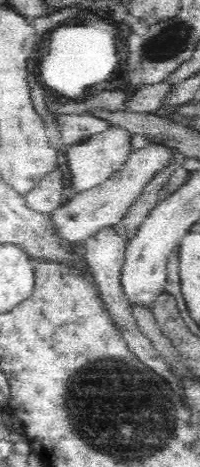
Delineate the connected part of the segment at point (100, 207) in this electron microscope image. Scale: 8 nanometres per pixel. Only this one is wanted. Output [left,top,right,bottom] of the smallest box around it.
[51,142,180,242]

